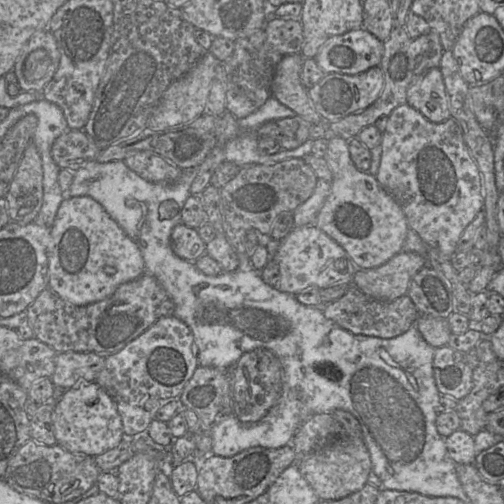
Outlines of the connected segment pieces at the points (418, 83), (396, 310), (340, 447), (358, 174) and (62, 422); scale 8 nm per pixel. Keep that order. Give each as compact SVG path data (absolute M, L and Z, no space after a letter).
M439 68L427 70L408 87L406 103L433 123L451 117L448 95Z
M353 285L340 299L329 305L323 305L322 309L324 316L342 329L354 335L382 339L391 339L404 334L411 326L416 325L420 315L408 294L393 301L380 301L365 295Z
M346 437L343 442L319 449L298 462L302 476L321 501L345 498L364 487L372 471L369 451L362 437Z
M328 140L323 158L332 171L331 190L320 209L315 225L337 242L358 269L371 269L385 264L402 251L409 225L395 199L368 171L360 171L353 163L348 140Z
M95 381L66 389L51 415L56 444L65 450L91 457L115 448L124 438L121 417L109 394Z

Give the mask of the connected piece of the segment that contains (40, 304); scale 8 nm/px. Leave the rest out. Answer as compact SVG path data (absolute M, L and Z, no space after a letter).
M147 272L120 285L110 297L84 306L67 302L46 288L27 308L26 320L34 331L34 337L58 353L94 352L109 356L123 349L156 322L157 308L167 297L158 280Z

